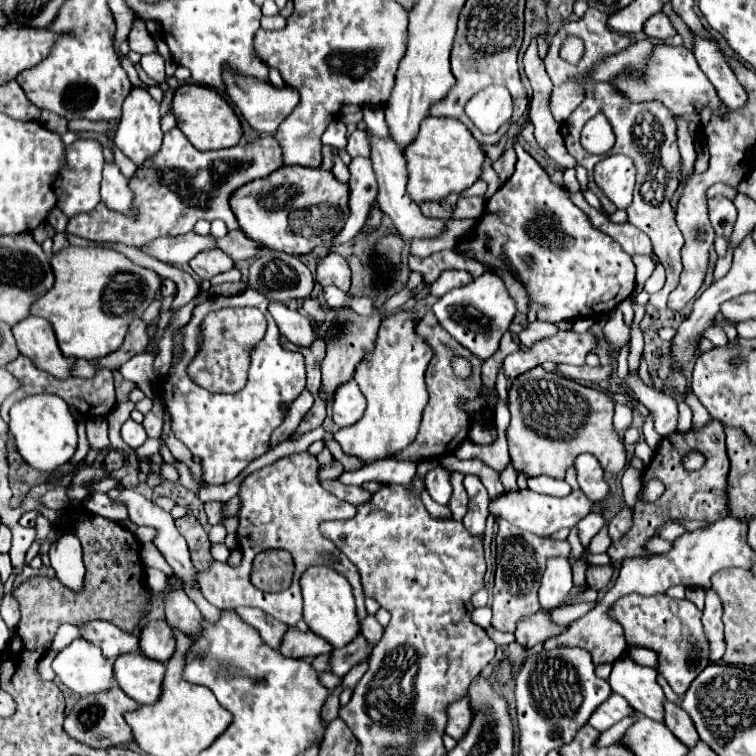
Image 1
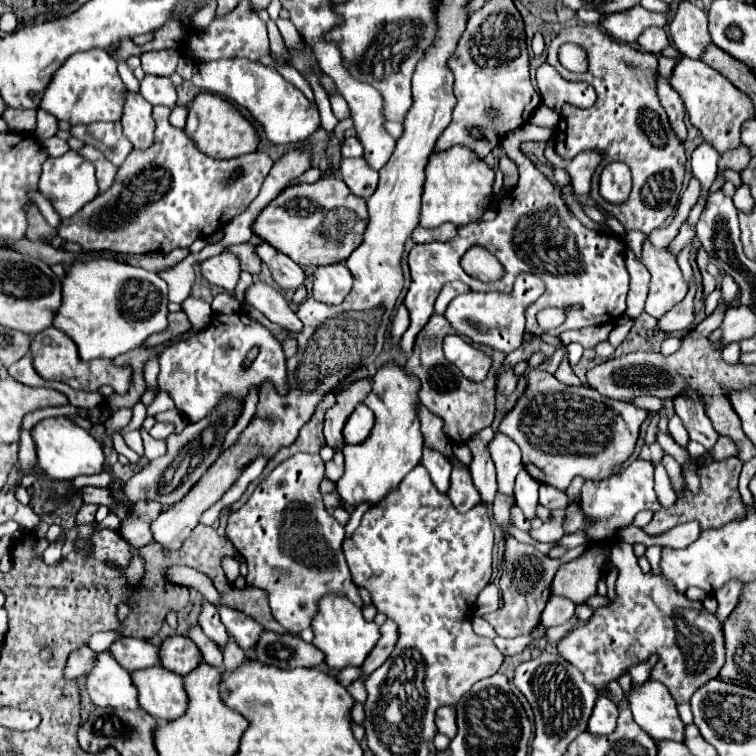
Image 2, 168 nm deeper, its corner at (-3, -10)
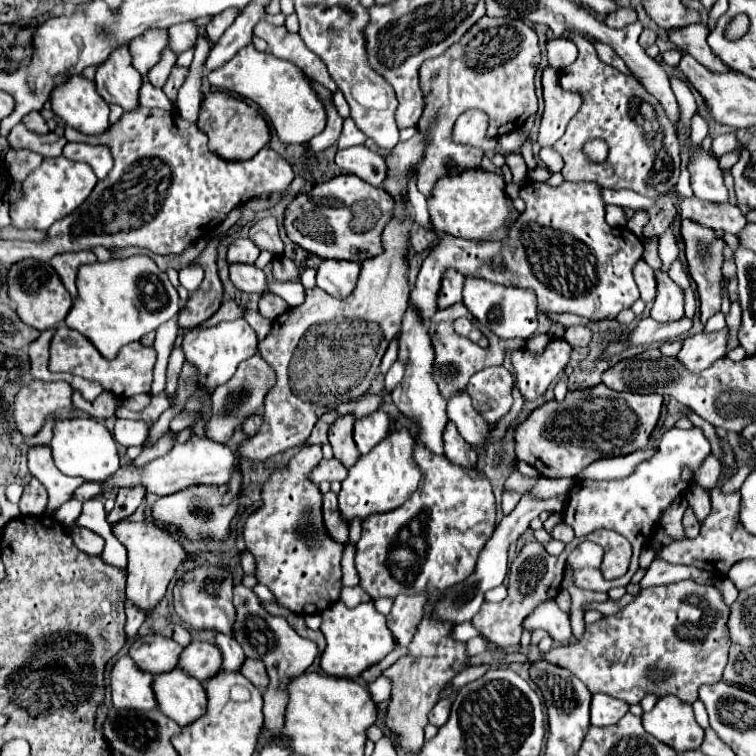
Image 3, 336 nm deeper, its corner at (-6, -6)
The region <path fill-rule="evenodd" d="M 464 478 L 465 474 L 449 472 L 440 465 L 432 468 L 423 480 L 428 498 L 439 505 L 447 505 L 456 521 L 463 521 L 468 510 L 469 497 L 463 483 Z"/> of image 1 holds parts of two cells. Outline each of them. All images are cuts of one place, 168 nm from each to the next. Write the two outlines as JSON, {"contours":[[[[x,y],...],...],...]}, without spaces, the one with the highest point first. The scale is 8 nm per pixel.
{"contours":[[[[442,465],[432,468],[425,476],[423,485],[428,490],[428,498],[433,499],[439,505],[447,505],[452,496],[452,483],[450,474]]],[[[451,472],[449,477],[453,491],[447,507],[450,509],[450,512],[452,512],[451,516],[455,518],[456,521],[463,521],[469,503],[467,489],[465,489],[463,483],[465,474],[460,472]]]]}

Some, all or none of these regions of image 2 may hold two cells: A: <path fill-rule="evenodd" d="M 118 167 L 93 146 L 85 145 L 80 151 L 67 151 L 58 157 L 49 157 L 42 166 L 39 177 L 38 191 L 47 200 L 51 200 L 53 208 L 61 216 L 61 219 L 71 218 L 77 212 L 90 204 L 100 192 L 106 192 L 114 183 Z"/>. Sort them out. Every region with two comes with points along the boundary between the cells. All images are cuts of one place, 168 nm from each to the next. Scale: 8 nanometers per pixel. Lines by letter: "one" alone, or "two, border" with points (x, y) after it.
A: two, border (80, 151), (94, 166), (96, 182), (100, 191)

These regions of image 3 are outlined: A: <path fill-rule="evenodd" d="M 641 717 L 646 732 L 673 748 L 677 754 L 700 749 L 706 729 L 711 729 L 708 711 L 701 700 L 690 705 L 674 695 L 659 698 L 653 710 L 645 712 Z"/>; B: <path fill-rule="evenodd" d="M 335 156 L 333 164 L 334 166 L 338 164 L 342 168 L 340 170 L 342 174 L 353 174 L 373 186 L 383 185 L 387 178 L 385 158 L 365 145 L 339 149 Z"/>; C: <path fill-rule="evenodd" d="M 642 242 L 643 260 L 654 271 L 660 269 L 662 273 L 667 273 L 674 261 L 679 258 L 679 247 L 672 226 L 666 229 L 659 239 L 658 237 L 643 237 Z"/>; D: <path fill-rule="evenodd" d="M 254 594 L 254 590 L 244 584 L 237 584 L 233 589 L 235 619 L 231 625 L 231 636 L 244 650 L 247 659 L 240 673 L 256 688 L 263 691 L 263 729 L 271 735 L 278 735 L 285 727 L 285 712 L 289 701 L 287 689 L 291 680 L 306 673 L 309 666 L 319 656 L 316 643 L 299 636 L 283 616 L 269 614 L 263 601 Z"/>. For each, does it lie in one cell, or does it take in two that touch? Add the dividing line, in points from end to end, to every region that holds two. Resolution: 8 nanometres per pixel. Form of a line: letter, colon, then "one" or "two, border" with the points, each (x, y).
A: two, border (691, 704), (695, 721), (704, 731)
B: one
C: two, border (659, 239), (657, 256), (660, 260), (660, 268)
D: two, border (247, 659), (257, 659), (265, 667), (268, 683), (264, 691)

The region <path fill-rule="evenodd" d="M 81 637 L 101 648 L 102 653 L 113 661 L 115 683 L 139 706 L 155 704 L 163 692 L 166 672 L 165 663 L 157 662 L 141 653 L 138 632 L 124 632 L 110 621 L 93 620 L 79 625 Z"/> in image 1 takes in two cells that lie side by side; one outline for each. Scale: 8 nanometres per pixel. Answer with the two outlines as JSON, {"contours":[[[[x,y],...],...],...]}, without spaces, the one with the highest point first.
{"contours":[[[[93,620],[79,625],[81,637],[101,648],[108,659],[122,654],[141,652],[138,632],[124,632],[119,625],[110,621]]],[[[144,653],[122,654],[113,661],[115,683],[139,706],[155,704],[163,692],[163,681],[166,672],[165,663],[148,658]]]]}

